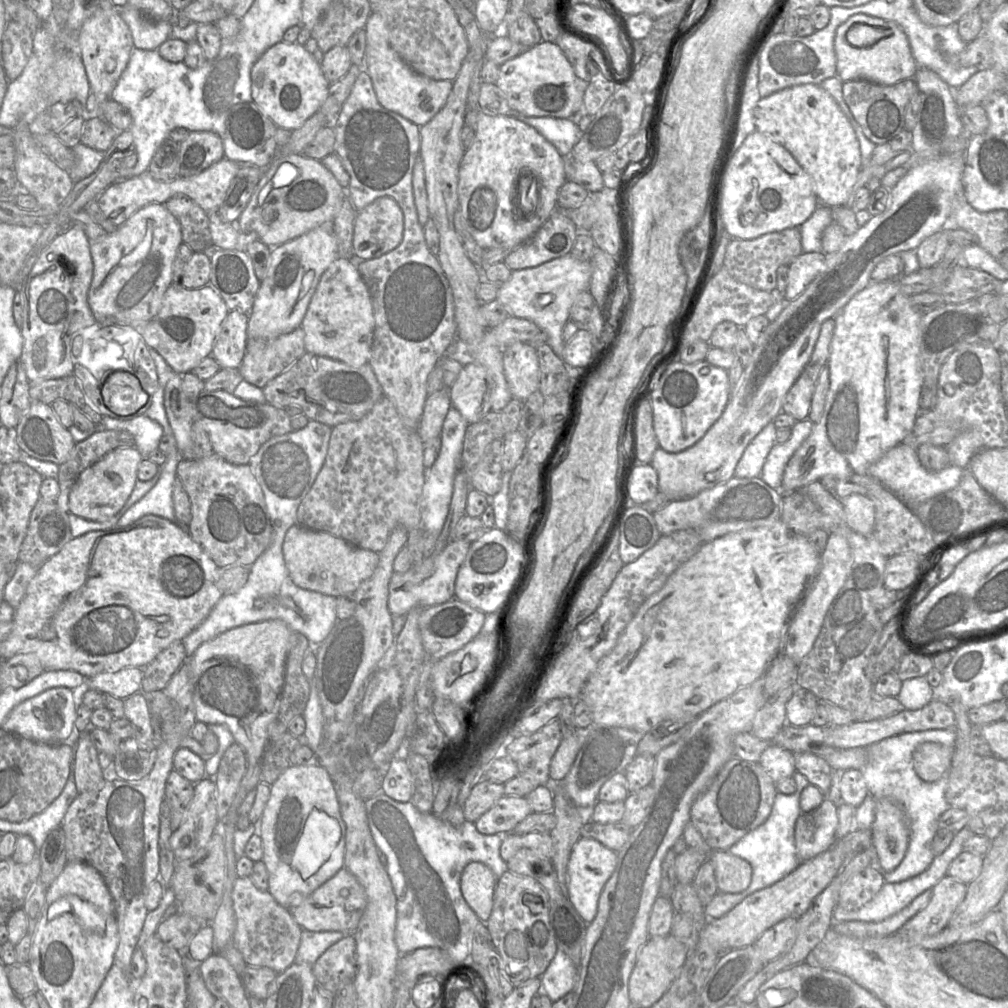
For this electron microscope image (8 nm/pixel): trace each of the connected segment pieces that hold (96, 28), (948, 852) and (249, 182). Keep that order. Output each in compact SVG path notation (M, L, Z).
M119 8L97 9L82 25L78 48L90 84L90 93L96 97L98 104L110 99L119 78L126 69L134 49L131 31L122 19Z
M966 826L961 831L955 834L954 839L950 843L949 847L939 856L936 856L930 865L930 867L922 874L900 883L887 883L885 882L880 891L875 897L855 911L846 911L838 906L833 912L833 923L860 921L867 923L876 923L885 920L886 918L898 913L905 907L907 907L916 897L921 895L927 890L932 889L941 879L947 875L947 870L951 862L960 854L963 850L965 841L974 835L974 833Z
M241 164L236 176L226 191L224 200L217 210L219 217L229 223L236 223L248 205L264 169L251 164Z

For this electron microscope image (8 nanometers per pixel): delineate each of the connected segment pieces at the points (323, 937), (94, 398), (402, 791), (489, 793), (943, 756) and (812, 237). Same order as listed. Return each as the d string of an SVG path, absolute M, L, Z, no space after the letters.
M302 929L300 945L296 953L295 963L313 964L333 944L347 934L339 931L313 932Z
M75 364L73 374L80 382L84 394L91 403L91 405L102 415L119 420L131 420L135 415L119 416L110 411L104 404L101 388L108 376L115 370L106 370L101 378L95 376L83 365Z
M393 758L384 768L382 792L398 802L411 801L414 781L405 759Z
M481 780L474 786L463 806L466 821L475 823L504 795L504 784Z
M924 742L913 752L914 769L923 781L935 782L949 771L954 753L955 747Z
M819 204L812 215L801 225L801 244L804 253L822 252L822 233L833 222L832 207Z

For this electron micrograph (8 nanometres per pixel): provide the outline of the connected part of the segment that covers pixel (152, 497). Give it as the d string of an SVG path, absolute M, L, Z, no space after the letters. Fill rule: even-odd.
M177 448L167 454L165 463L160 466L159 478L155 485L122 515L116 526L125 527L145 515L153 514L169 520L189 533L188 526L176 518L172 500L176 470L181 458Z

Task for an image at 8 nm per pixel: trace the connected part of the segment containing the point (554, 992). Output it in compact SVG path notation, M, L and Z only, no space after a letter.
M557 950L546 971L541 976L541 992L555 1002L574 990L578 978L577 967L562 950Z

